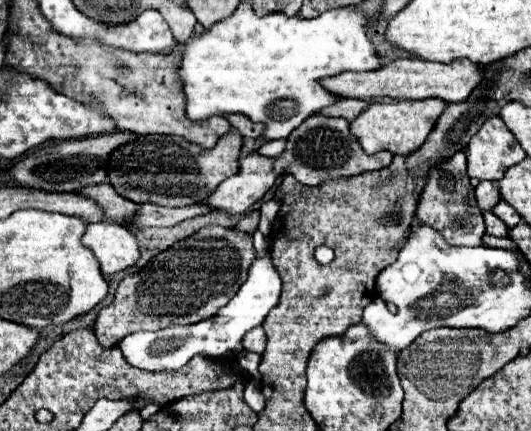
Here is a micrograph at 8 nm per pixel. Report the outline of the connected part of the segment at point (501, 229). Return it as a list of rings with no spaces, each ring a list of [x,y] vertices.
[[[484,212],[484,222],[486,222],[486,232],[490,236],[508,236],[508,228],[500,222],[498,216],[494,216],[492,212]]]

